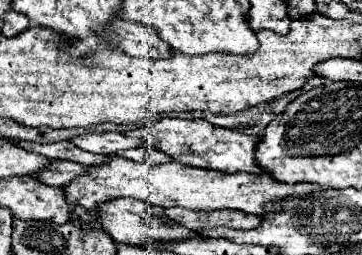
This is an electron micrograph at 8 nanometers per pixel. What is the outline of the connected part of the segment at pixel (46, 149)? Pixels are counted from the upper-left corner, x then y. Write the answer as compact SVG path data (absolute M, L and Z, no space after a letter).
M17 142L21 148L25 150L33 150L33 152L39 152L39 154L45 154L47 158L59 158L59 160L75 160L75 162L81 162L81 164L87 164L87 166L93 166L93 164L105 164L109 158L113 158L111 154L109 156L97 156L97 154L89 154L77 146L73 146L73 142L55 142L55 144L31 144L31 142Z

